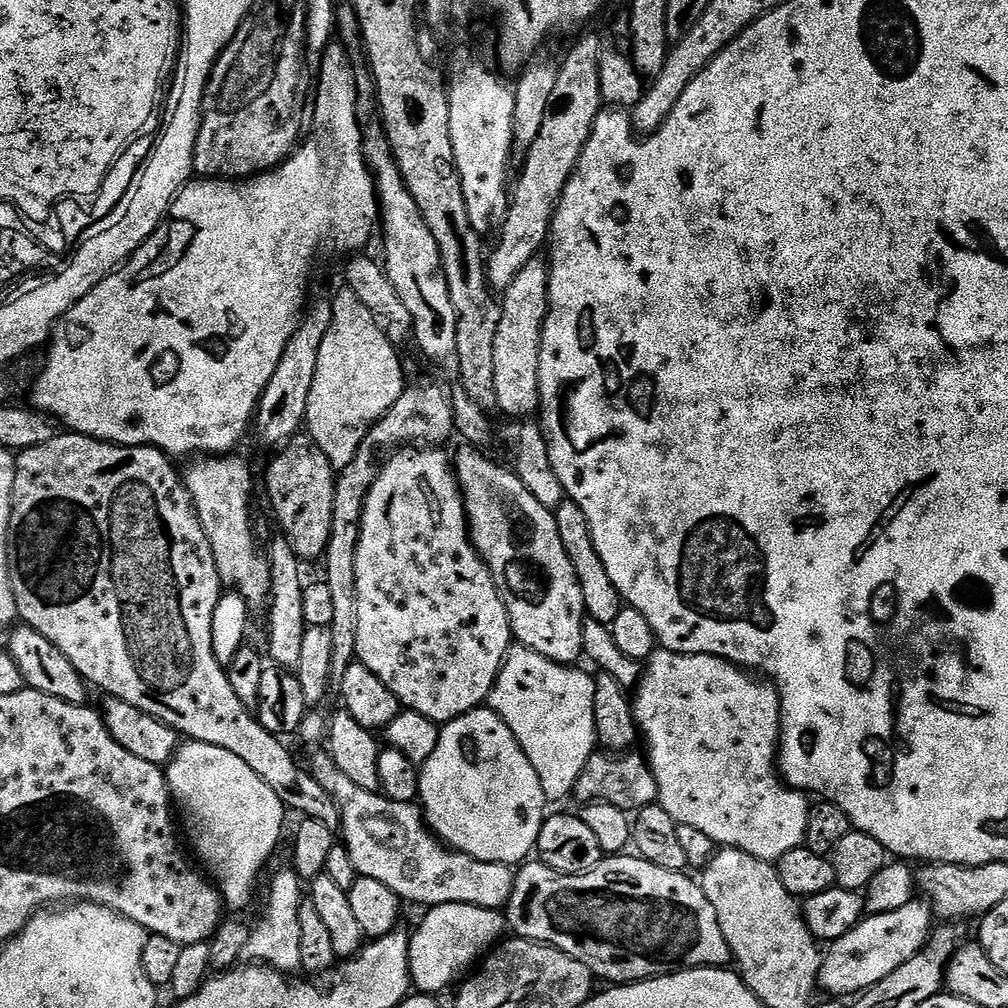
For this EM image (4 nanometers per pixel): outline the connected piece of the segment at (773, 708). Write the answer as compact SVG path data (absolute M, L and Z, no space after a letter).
M657 647L650 659L646 661L643 676L635 689L632 713L636 719L639 735L642 737L642 744L648 747L646 759L654 774L654 782L658 782L658 802L666 810L666 814L670 814L670 818L674 818L677 824L695 826L698 830L702 830L702 834L708 835L718 846L737 848L759 860L775 862L782 858L782 854L786 854L786 850L794 850L803 845L810 800L805 793L789 788L778 771L780 694L771 683L763 679L755 680L752 676L755 675L751 671L741 668L739 664L731 664L721 656L682 654L671 652L668 648Z

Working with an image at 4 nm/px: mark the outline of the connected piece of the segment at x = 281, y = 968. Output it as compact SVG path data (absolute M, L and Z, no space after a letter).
M295 871L280 872L268 888L268 905L264 908L264 917L260 925L252 928L250 942L246 942L243 959L260 966L271 966L277 972L296 974L301 971L302 950L298 947L298 910L305 901L306 888Z

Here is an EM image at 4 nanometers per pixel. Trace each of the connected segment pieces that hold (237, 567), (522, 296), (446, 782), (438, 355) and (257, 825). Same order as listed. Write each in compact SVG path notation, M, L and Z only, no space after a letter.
M208 454L191 461L182 479L192 505L196 507L202 530L210 542L221 585L240 592L249 609L263 609L271 594L271 570L263 551L256 552L252 533L252 472L237 454Z
M535 258L520 271L502 293L498 334L494 334L494 388L499 411L508 416L532 418L540 406L540 383L538 362L540 361L540 335L544 319L548 316L548 265Z
M487 706L475 708L473 712L462 714L458 718L454 718L449 724L440 728L440 737L438 744L434 749L434 754L430 755L427 762L419 765L420 774L420 794L419 803L422 805L425 821L433 836L439 838L449 848L466 854L475 860L482 862L498 862L509 866L519 865L521 862L529 859L528 855L533 855L536 847L536 839L542 830L546 819L546 801L544 791L542 790L542 782L538 782L538 774L534 770L534 766L530 766L530 758L526 758L526 754L522 750L522 746L518 746L518 738L514 738L514 734L510 734L510 726L506 726L506 722L502 722L502 718L498 718L498 714Z
M379 127L367 129L364 137L364 159L368 162L369 172L374 174L376 183L376 199L380 206L379 223L384 228L384 257L382 263L384 273L394 282L394 290L398 290L398 298L402 298L403 305L410 312L412 319L412 340L420 347L420 352L437 368L444 372L444 376L452 382L460 379L460 363L456 353L456 335L458 322L454 314L454 302L450 302L450 286L446 282L446 274L442 270L442 258L438 254L438 242L434 242L434 234L430 234L430 226L422 218L418 210L418 202L410 194L406 182L392 156L392 147L388 145L387 136L383 135Z
M188 740L181 743L166 766L166 775L168 795L182 821L183 831L184 828L188 831L188 840L196 851L195 859L201 865L205 864L207 875L214 881L221 901L227 907L228 904L232 908L246 907L252 900L252 891L264 863L280 844L286 815L284 803L266 782L262 782L262 778L258 778L258 774L254 774L254 770L250 770L250 766L246 766L246 762L242 762L242 758L238 758L238 754L230 754L230 750L222 750L222 746L210 746L206 742Z

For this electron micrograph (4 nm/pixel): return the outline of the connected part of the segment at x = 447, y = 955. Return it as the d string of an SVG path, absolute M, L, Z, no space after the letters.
M443 904L428 908L425 913L424 921L417 926L416 933L411 933L408 942L410 980L420 994L435 994L451 989L506 932L505 917L494 908Z

